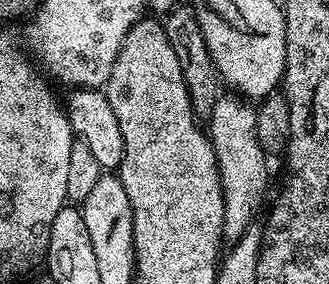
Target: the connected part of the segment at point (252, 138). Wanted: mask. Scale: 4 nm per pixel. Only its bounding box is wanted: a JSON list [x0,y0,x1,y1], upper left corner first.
[207,94,270,242]

